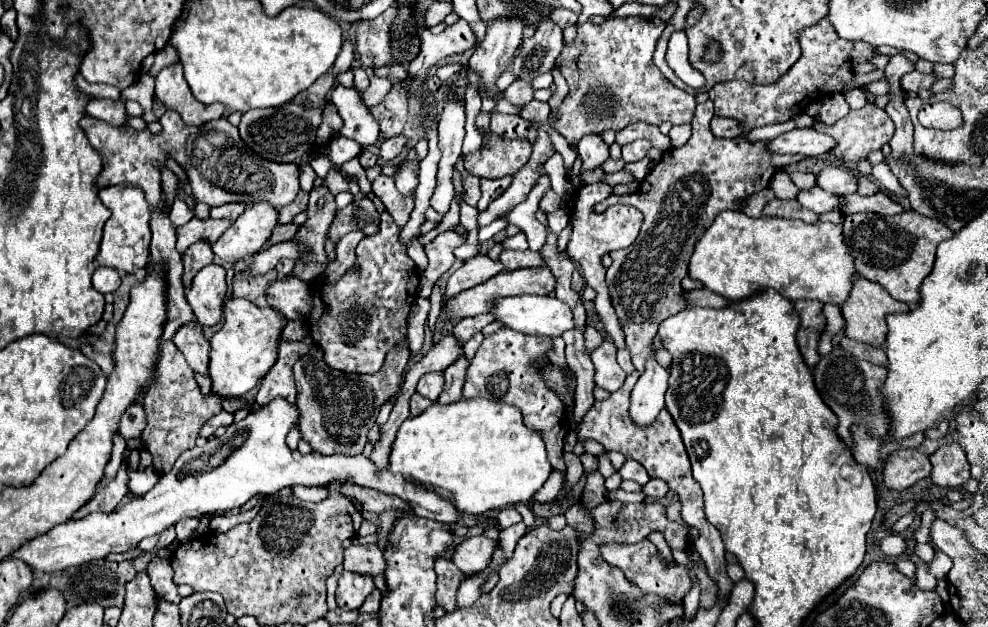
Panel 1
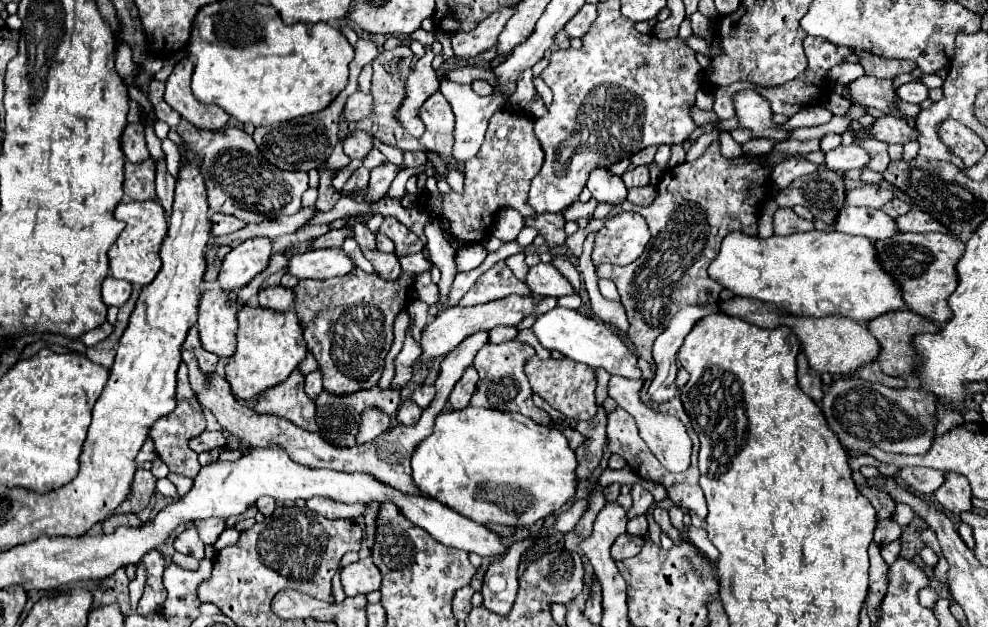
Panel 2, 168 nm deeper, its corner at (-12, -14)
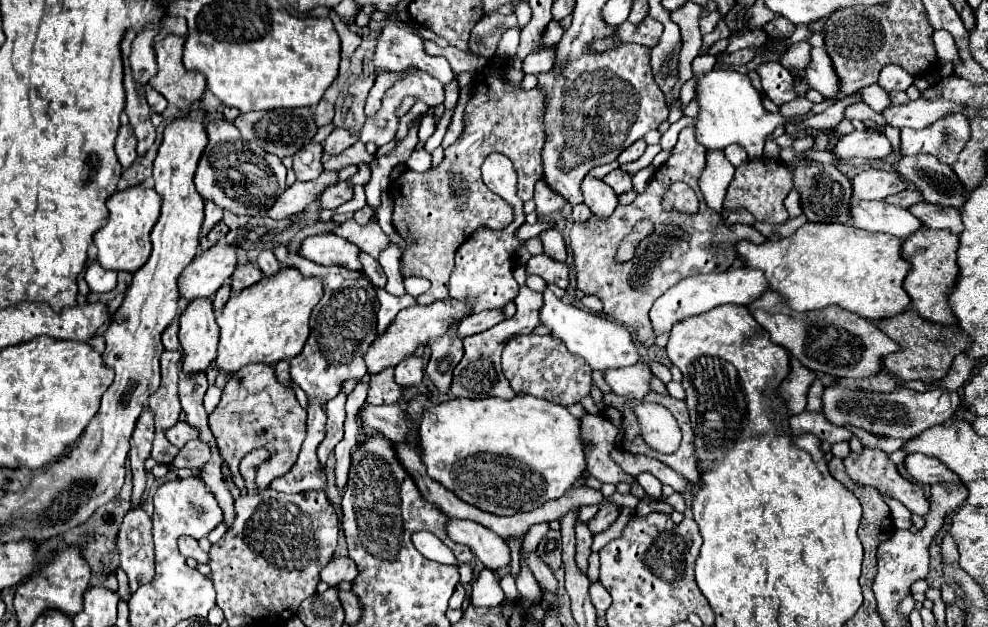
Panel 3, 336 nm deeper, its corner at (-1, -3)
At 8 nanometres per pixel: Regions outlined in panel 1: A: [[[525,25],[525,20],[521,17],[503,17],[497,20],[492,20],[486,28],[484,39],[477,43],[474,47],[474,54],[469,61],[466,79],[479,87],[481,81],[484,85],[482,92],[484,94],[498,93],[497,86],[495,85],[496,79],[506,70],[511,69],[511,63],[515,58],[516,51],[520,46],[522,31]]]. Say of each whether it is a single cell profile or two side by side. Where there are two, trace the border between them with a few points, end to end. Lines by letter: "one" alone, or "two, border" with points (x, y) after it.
A: one

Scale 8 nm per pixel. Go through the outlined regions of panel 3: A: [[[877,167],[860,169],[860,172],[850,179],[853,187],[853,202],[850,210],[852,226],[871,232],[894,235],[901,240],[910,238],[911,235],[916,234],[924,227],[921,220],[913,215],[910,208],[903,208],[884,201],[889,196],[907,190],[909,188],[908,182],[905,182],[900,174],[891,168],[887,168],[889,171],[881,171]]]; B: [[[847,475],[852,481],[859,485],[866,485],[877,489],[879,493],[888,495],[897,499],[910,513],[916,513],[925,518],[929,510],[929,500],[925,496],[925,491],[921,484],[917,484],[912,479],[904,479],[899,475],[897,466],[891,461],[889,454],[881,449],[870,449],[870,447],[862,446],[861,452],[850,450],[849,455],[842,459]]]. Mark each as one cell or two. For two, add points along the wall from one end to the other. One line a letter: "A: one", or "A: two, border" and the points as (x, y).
A: two, border (883, 200), (869, 199), (857, 201), (855, 199), (853, 201)
B: one

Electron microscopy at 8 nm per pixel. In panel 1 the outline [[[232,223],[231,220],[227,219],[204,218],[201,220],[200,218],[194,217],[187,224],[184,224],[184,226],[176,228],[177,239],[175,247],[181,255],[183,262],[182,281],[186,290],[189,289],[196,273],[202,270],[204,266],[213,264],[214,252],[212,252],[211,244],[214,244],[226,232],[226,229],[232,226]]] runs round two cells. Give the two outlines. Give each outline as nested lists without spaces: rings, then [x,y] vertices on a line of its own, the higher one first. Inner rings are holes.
[[[192,218],[184,226],[176,228],[176,250],[180,255],[195,242],[205,241],[214,244],[227,228],[232,226],[231,220],[213,218]]]
[[[199,241],[192,244],[181,255],[183,262],[182,281],[185,289],[189,289],[194,275],[198,273],[204,266],[213,264],[214,252],[212,252],[209,242]]]

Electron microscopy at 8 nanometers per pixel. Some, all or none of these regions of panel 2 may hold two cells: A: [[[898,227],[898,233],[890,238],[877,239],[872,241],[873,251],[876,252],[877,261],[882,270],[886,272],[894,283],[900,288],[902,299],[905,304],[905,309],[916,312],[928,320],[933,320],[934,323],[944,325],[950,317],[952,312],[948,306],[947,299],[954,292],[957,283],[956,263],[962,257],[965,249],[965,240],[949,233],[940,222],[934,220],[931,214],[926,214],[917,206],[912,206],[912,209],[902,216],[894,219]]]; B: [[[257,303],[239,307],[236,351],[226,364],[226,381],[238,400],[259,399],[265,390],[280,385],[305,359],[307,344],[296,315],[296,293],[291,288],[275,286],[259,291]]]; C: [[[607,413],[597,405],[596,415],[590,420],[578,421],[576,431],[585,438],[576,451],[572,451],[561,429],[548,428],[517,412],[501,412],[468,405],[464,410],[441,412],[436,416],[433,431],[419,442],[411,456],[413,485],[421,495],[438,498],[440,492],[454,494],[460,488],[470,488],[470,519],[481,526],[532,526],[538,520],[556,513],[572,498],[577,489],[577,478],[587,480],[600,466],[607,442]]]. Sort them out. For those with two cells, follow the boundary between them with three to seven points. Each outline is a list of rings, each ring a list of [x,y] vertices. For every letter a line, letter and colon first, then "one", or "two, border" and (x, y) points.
A: two, border (899, 232), (940, 231), (948, 233)
B: two, border (256, 303), (261, 307), (273, 310), (293, 311)
C: two, border (575, 451), (574, 455), (577, 461), (575, 474), (577, 477)

